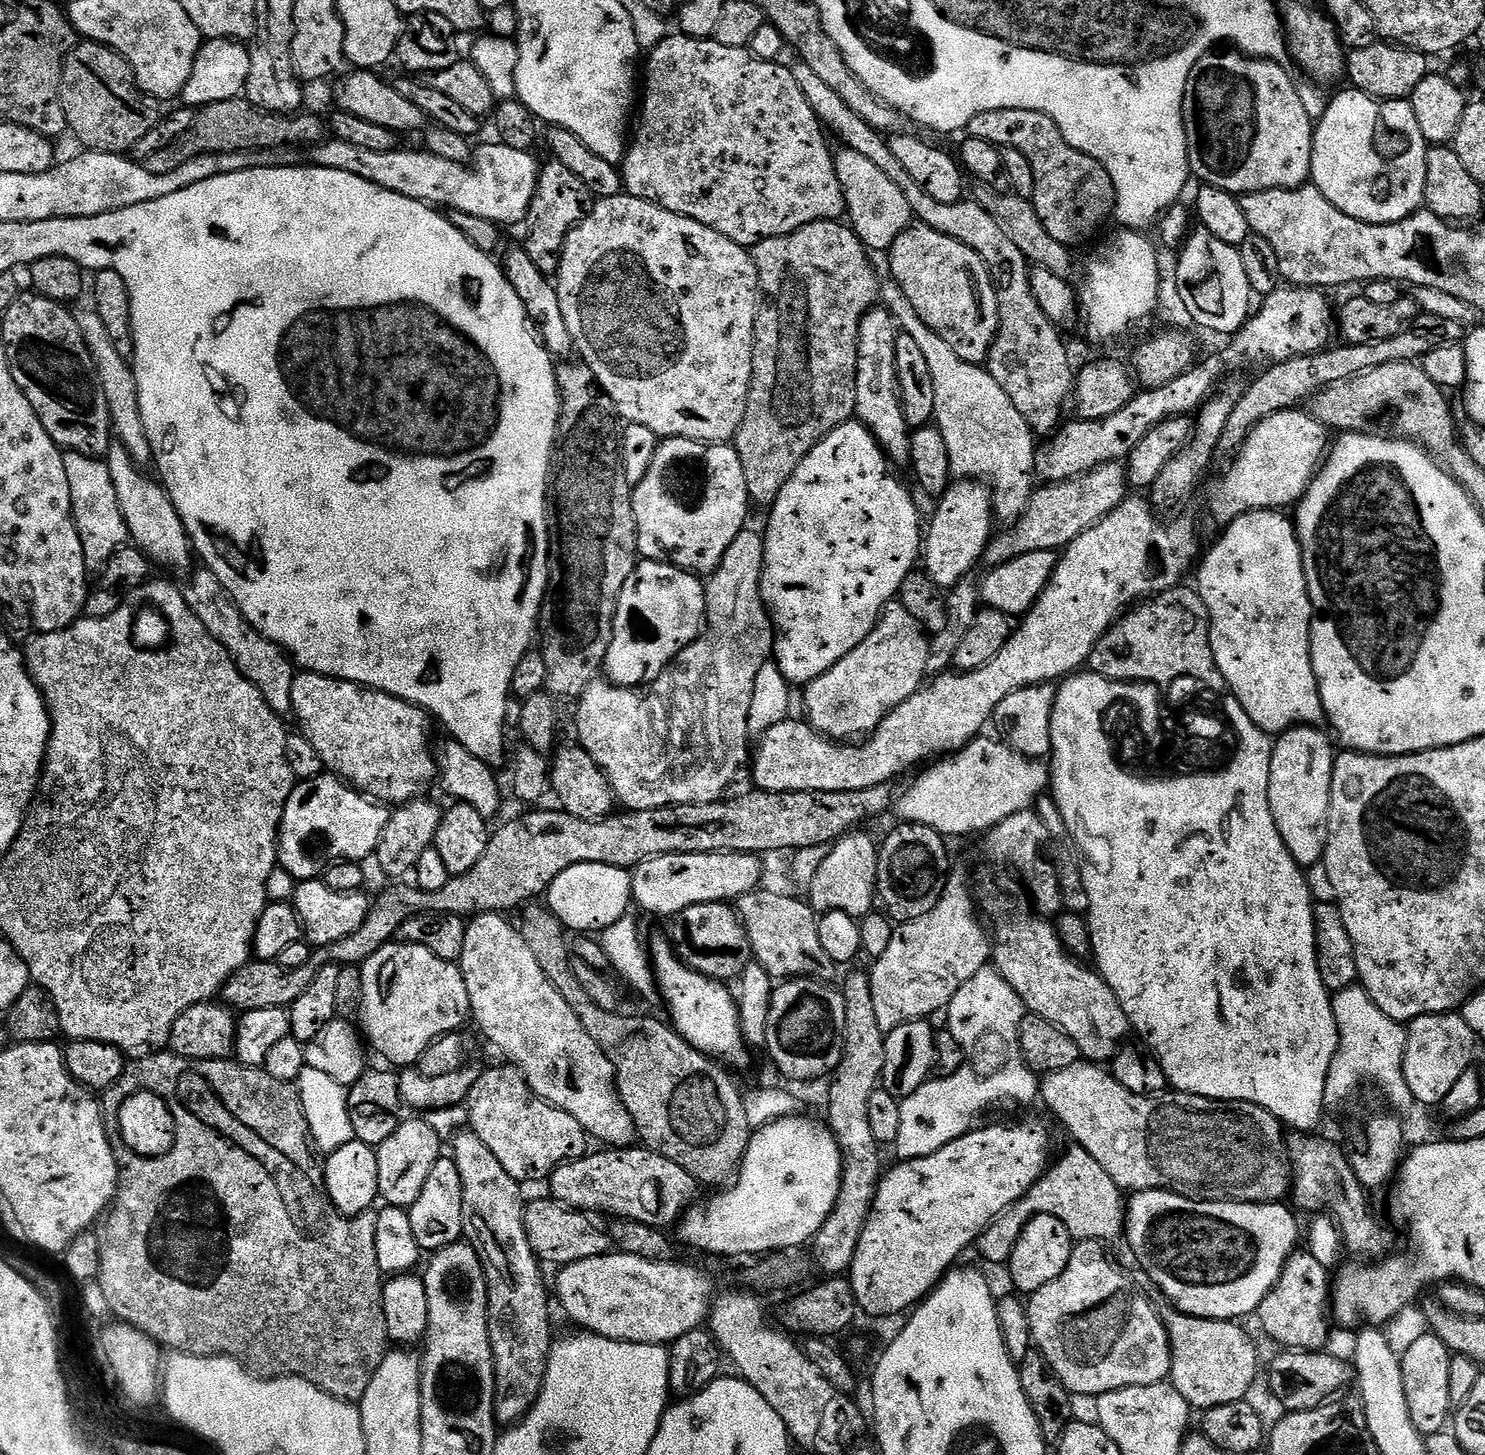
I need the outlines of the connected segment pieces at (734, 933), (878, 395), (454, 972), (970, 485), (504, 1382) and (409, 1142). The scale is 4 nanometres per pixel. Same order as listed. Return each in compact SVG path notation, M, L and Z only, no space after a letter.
M702 902L694 906L686 906L686 910L679 912L671 924L670 940L676 955L698 974L708 976L712 980L732 982L742 974L742 970L746 970L748 964L753 963L752 943L744 929L743 920L740 919L737 909L731 903Z
M883 306L871 308L858 330L858 366L856 367L856 415L874 434L885 456L893 465L907 465L912 459L912 432L906 422L898 382L896 347L901 327Z
M393 942L375 952L360 968L362 974L362 1006L358 1017L358 1028L363 1039L384 1060L400 1066L415 1065L422 1054L440 1036L460 1032L464 1023L469 1023L472 1007L466 994L466 982L459 967L453 961L438 958L426 946L414 946Z
M956 480L949 484L943 496L939 497L936 513L932 516L932 521L927 521L926 535L922 540L922 568L927 572L929 578L942 589L951 590L958 581L965 579L968 572L977 563L981 563L984 549L988 546L988 541L994 535L994 509L992 507L992 490L987 483L979 480Z
M471 1130L460 1132L452 1140L450 1149L452 1161L458 1166L462 1178L462 1218L464 1219L463 1239L472 1249L484 1267L488 1279L488 1321L490 1322L490 1346L494 1350L494 1370L496 1371L496 1423L500 1426L517 1424L534 1406L546 1378L548 1359L552 1353L552 1312L548 1309L550 1288L544 1285L541 1261L537 1260L530 1242L526 1238L524 1210L526 1196L520 1193L521 1185L498 1163L498 1158L490 1154L486 1142Z
M416 1118L420 1120L401 1119L398 1130L386 1138L376 1148L376 1157L378 1158L378 1190L380 1191L379 1199L385 1205L392 1205L409 1209L414 1202L418 1202L418 1194L422 1194L422 1186L426 1186L426 1178L430 1178L430 1170L434 1170L434 1162L438 1162L442 1155L440 1149L440 1136L427 1124L427 1119Z

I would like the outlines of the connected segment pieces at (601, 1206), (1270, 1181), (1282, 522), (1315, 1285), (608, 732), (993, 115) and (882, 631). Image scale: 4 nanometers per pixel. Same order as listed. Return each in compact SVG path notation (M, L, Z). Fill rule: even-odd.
M643 1146L600 1151L604 1152L593 1151L557 1166L550 1174L551 1199L579 1212L609 1212L609 1217L642 1222L661 1230L667 1229L667 1224L675 1225L697 1203L698 1181L678 1162L670 1162L670 1158L662 1158L662 1154Z
M1081 1062L1047 1073L1040 1086L1045 1106L1125 1193L1167 1188L1192 1200L1247 1200L1257 1204L1275 1204L1289 1195L1292 1162L1288 1158L1286 1128L1270 1110L1250 1102L1211 1100L1188 1092L1168 1095L1134 1094L1118 1083L1107 1067L1096 1062Z
M1265 510L1263 512L1247 512L1242 514L1231 524L1223 529L1220 541L1209 550L1203 553L1199 561L1198 569L1200 573L1196 576L1195 591L1199 592L1202 602L1208 611L1208 640L1212 643L1212 658L1215 671L1220 672L1222 679L1228 683L1231 695L1250 714L1252 721L1269 734L1279 734L1287 732L1290 728L1300 726L1320 726L1325 723L1324 703L1320 697L1320 687L1314 674L1312 665L1312 603L1310 594L1306 586L1306 574L1304 573L1304 563L1302 562L1302 550L1300 549L1300 540L1296 537L1296 526L1291 519L1288 520L1283 511Z
M1297 1250L1284 1264L1278 1282L1262 1298L1258 1309L1264 1332L1288 1350L1320 1350L1328 1340L1330 1324L1330 1272L1307 1250Z
M745 530L730 542L730 550L722 558L720 565L710 573L706 580L706 623L697 638L689 648L684 648L680 655L668 665L668 668L659 678L651 681L647 686L638 688L619 688L616 684L604 678L597 678L579 697L580 709L578 710L578 727L580 733L579 747L585 748L594 762L607 776L612 787L613 797L617 801L624 803L625 809L641 812L642 810L654 810L655 808L665 808L671 804L709 804L721 799L724 792L736 780L736 775L740 772L740 767L747 765L750 760L750 733L748 723L750 722L750 698L754 698L754 678L758 678L758 670L762 670L764 664L769 663L774 652L776 643L776 632L772 627L772 618L768 615L768 608L764 605L764 599L760 593L760 583L762 582L762 570L764 569L764 537L758 531L751 532Z
M986 110L986 114L978 114L968 124L968 136L982 138L982 142L990 142L1000 148L1022 150L1026 158L1030 158L1030 166L1034 166L1034 194L1032 205L1038 210L1038 218L1042 218L1042 226L1050 233L1050 238L1069 246L1084 244L1107 220L1113 219L1116 211L1116 191L1110 174L1090 154L1082 150L1074 150L1066 138L1062 138L1062 130L1046 114L1038 110Z
M899 602L889 604L880 613L880 621L874 626L872 633L858 647L850 650L846 658L830 666L826 674L814 678L803 689L804 708L808 711L807 723L829 740L837 742L852 742L857 738L871 736L873 730L882 722L882 718L890 714L890 710L902 706L902 702L906 702L906 698L910 698L910 694L914 694L925 683L929 641L929 637L912 617L910 610L903 608Z

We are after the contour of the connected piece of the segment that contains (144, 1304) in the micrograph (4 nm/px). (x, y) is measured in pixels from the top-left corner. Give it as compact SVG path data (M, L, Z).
M161 1050L154 1056L125 1063L122 1078L102 1094L104 1125L109 1140L121 1139L119 1128L120 1104L135 1092L150 1091L164 1099L176 1123L176 1141L164 1157L142 1157L129 1150L116 1153L120 1167L120 1185L116 1199L110 1205L103 1230L99 1231L101 1268L98 1281L109 1303L111 1315L117 1321L132 1324L147 1333L165 1349L186 1356L229 1356L237 1360L254 1376L275 1378L297 1376L309 1380L326 1394L339 1400L358 1402L370 1386L370 1378L382 1366L390 1351L386 1330L386 1314L382 1310L384 1280L378 1266L378 1246L374 1233L378 1231L375 1215L346 1217L332 1204L324 1181L324 1164L318 1155L306 1122L300 1093L289 1081L270 1078L263 1068L248 1068L235 1059L191 1060L175 1056L171 1050Z

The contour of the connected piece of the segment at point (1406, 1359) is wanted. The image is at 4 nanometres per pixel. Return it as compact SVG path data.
M1436 1335L1419 1338L1414 1346L1400 1358L1402 1386L1406 1390L1406 1406L1410 1406L1410 1422L1427 1438L1445 1431L1450 1424L1453 1404L1450 1402L1450 1362L1453 1353Z

